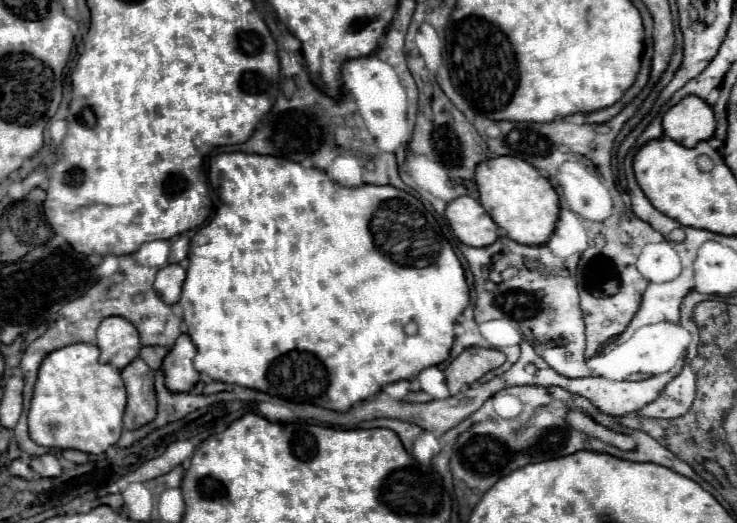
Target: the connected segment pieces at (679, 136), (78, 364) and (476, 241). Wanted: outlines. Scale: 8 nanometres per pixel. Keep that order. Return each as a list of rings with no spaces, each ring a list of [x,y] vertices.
[[[686,96],[672,106],[662,120],[664,136],[680,146],[694,148],[698,142],[710,140],[716,130],[716,118],[712,108],[698,96]]]
[[[70,344],[50,352],[42,360],[28,412],[28,432],[36,444],[56,450],[72,448],[86,454],[102,454],[118,442],[126,390],[120,370],[100,364],[98,356],[100,352],[94,344]]]
[[[460,196],[448,202],[444,214],[456,238],[466,246],[482,248],[498,238],[498,226],[486,214],[480,202],[470,196]]]

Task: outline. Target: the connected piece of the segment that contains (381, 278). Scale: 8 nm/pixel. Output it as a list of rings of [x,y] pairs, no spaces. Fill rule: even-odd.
[[[244,152],[219,154],[210,159],[209,169],[209,182],[212,186],[219,186],[218,194],[222,206],[216,210],[216,216],[196,232],[190,242],[190,266],[186,270],[186,280],[178,302],[184,310],[188,336],[196,346],[194,368],[198,372],[208,374],[212,380],[268,392],[288,402],[308,402],[336,412],[346,412],[356,402],[378,394],[386,384],[398,380],[412,380],[424,368],[436,366],[448,358],[454,342],[454,324],[470,302],[468,284],[460,260],[442,236],[434,216],[422,206],[420,200],[392,186],[344,188],[332,182],[322,170],[304,168],[298,162],[278,160],[276,156]],[[408,322],[414,322],[418,326],[418,332],[414,336],[404,334],[404,326]]]

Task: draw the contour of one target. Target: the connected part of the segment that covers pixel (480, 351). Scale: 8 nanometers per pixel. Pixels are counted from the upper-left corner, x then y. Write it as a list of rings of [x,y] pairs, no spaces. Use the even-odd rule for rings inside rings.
[[[466,348],[456,360],[452,360],[444,374],[446,384],[450,388],[450,394],[456,396],[462,386],[468,386],[482,378],[488,370],[494,370],[502,366],[506,356],[498,350],[486,350],[486,348]]]

